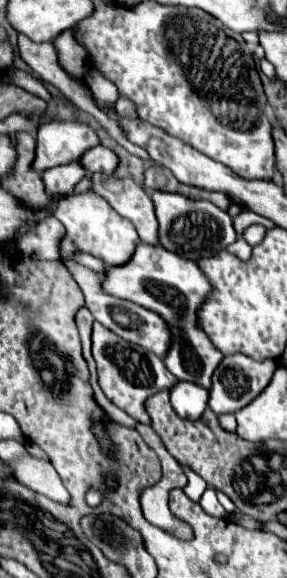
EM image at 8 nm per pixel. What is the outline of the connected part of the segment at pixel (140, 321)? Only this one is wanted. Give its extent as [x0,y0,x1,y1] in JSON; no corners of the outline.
[61,238,173,358]

